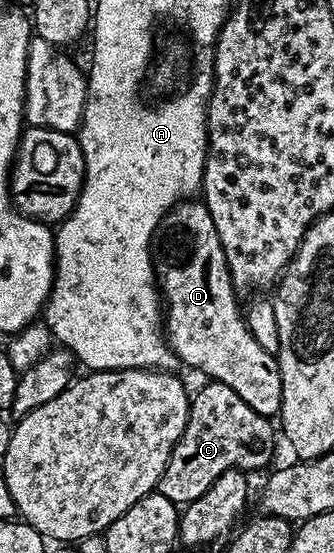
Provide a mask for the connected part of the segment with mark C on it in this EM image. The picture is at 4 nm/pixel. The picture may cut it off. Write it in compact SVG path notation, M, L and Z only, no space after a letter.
M212 381L206 384L198 395L192 396L187 425L171 449L155 488L156 494L178 505L188 505L203 497L203 493L207 493L223 473L234 468L254 473L260 467L268 468L273 459L275 427L269 424L272 423L270 416L255 413L255 409L251 409L235 389L227 389L227 385Z

